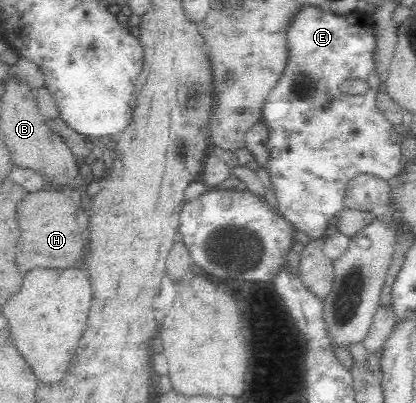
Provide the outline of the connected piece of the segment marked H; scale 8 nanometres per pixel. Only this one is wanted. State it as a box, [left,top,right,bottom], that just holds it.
[17,189,85,273]

